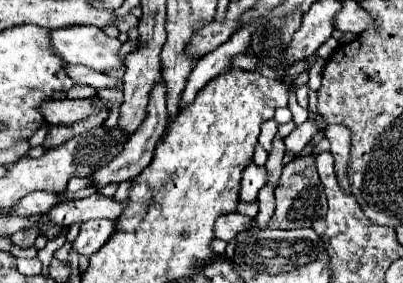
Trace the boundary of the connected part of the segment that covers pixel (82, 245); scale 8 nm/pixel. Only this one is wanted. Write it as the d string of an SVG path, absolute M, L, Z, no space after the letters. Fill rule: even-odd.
M90 219L82 223L80 235L74 241L74 249L80 255L94 255L116 231L116 221L114 219Z

